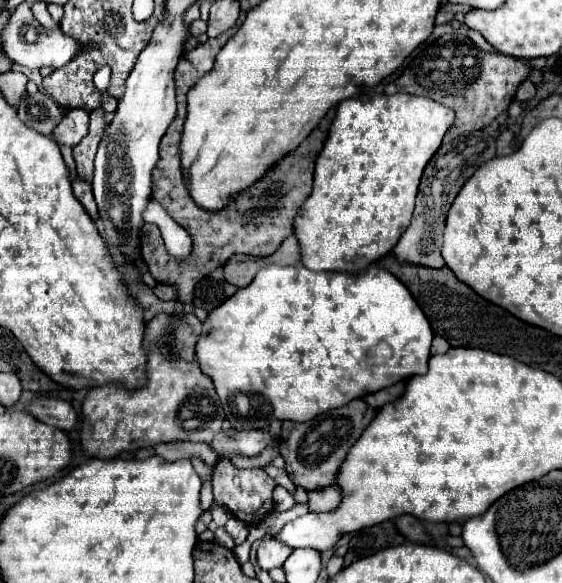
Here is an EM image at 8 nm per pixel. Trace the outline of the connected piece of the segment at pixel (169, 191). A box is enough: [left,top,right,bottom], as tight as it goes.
[141,29,335,305]

